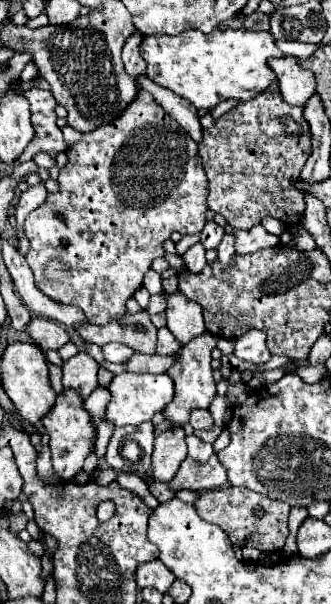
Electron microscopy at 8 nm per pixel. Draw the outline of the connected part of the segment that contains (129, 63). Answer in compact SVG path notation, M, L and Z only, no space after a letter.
M134 33L124 49L122 49L122 61L124 61L124 69L130 77L138 79L142 73L146 73L146 63L142 61L140 53L138 53L138 41L142 41L142 33Z

